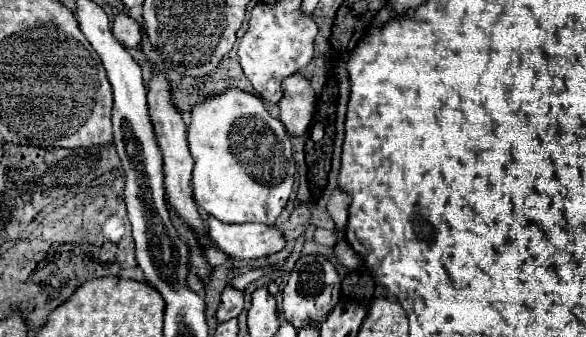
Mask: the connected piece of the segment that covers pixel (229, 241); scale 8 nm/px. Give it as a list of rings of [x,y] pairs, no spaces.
[[[207,217],[209,239],[231,259],[259,259],[283,249],[285,241],[277,227],[259,223],[227,225],[215,217]]]

